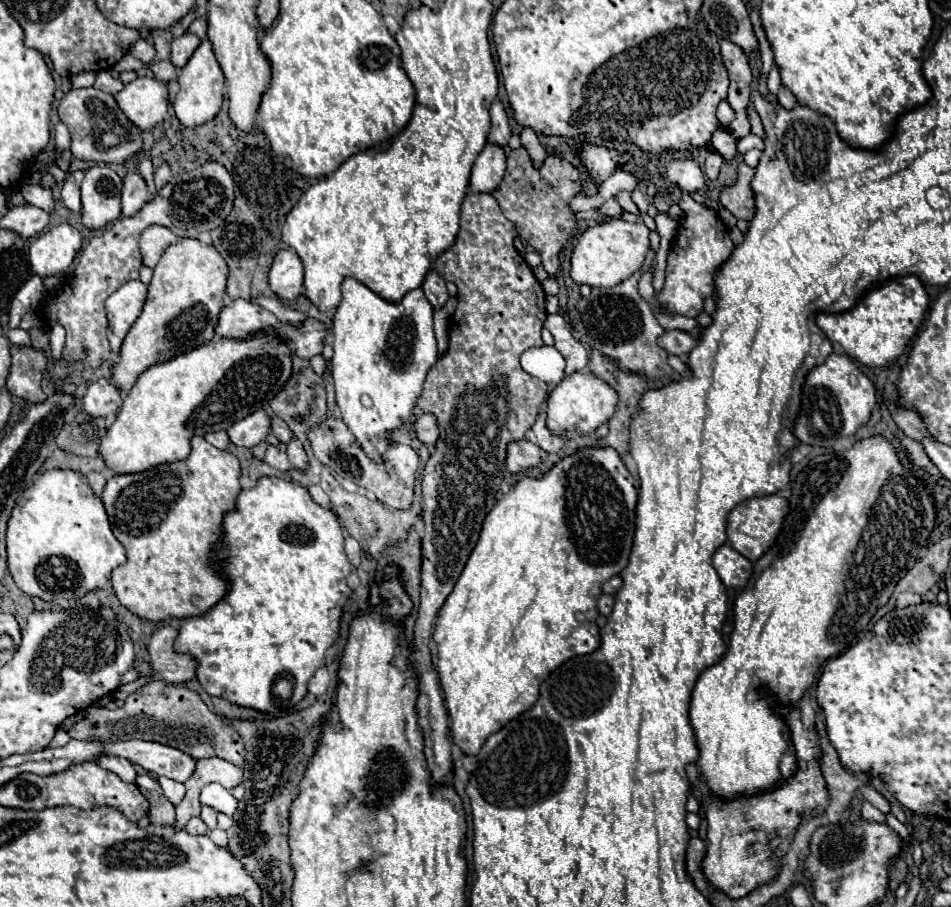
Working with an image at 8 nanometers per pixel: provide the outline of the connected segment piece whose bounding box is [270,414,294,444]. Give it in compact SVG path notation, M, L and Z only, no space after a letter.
M276 414L270 416L270 426L272 426L272 434L274 434L280 442L284 442L284 444L294 436L294 434L290 432L290 428L286 426L286 422L284 422L282 418L278 418Z

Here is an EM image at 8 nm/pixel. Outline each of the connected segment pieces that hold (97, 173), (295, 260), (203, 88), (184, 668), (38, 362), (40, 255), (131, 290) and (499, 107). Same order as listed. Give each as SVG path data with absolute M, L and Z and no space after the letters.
M92 166L82 180L82 224L92 230L104 228L122 216L122 178L108 166Z
M280 250L274 258L268 276L270 288L276 296L294 302L298 296L304 294L304 266L296 252Z
M206 38L200 42L200 46L196 48L196 52L192 54L192 58L188 60L188 64L180 70L180 78L178 78L178 84L180 84L180 92L176 94L176 100L174 100L174 112L176 112L176 118L184 124L184 126L200 126L208 120L212 120L222 102L224 102L224 96L222 96L222 90L224 90L224 74L222 74L222 68L214 56L214 50L212 50L212 42Z
M164 626L152 634L148 646L152 668L170 684L182 684L196 678L196 660L190 654L180 654L174 650L176 638L178 630Z
M12 346L12 368L6 380L10 394L40 404L46 400L46 394L40 388L42 374L46 370L46 356L34 348Z
M58 224L30 242L32 272L40 278L66 274L80 248L80 232L70 224Z
M128 280L122 284L108 300L106 300L106 312L108 312L108 340L112 354L120 354L122 342L140 316L146 302L146 284L140 280Z
M498 98L490 106L490 118L492 118L492 128L490 128L490 134L488 134L488 142L500 144L500 146L508 146L512 130L510 130L506 108L504 108L504 104Z

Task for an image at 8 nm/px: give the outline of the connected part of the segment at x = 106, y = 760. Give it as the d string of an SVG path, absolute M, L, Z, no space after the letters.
M102 756L102 758L98 760L98 764L100 764L102 768L106 768L106 770L114 772L114 774L124 782L134 782L134 778L136 778L136 768L134 768L128 760L124 760L124 758Z

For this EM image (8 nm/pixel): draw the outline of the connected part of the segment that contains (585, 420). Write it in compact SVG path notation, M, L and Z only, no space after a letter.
M574 372L566 376L548 396L546 412L548 412L548 428L554 434L564 434L568 430L576 430L580 434L594 432L600 424L606 424L618 404L618 392L598 378L592 372Z

